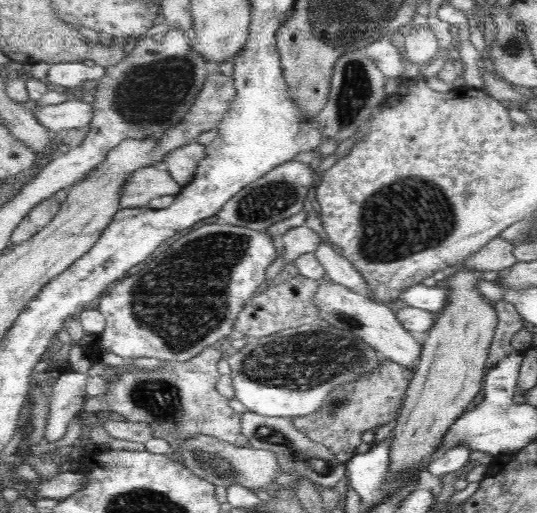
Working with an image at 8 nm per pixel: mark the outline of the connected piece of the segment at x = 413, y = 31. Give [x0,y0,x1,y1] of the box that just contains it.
[403,26,440,66]

